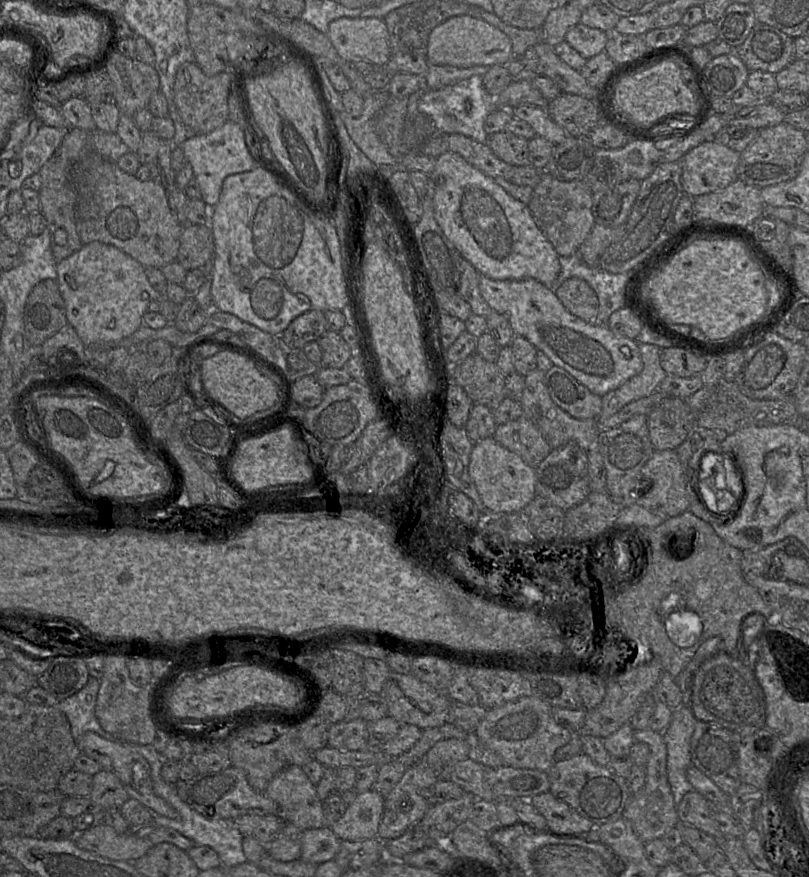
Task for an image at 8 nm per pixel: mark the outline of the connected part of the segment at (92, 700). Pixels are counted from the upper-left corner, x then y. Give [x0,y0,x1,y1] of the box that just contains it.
[56,677,118,746]

